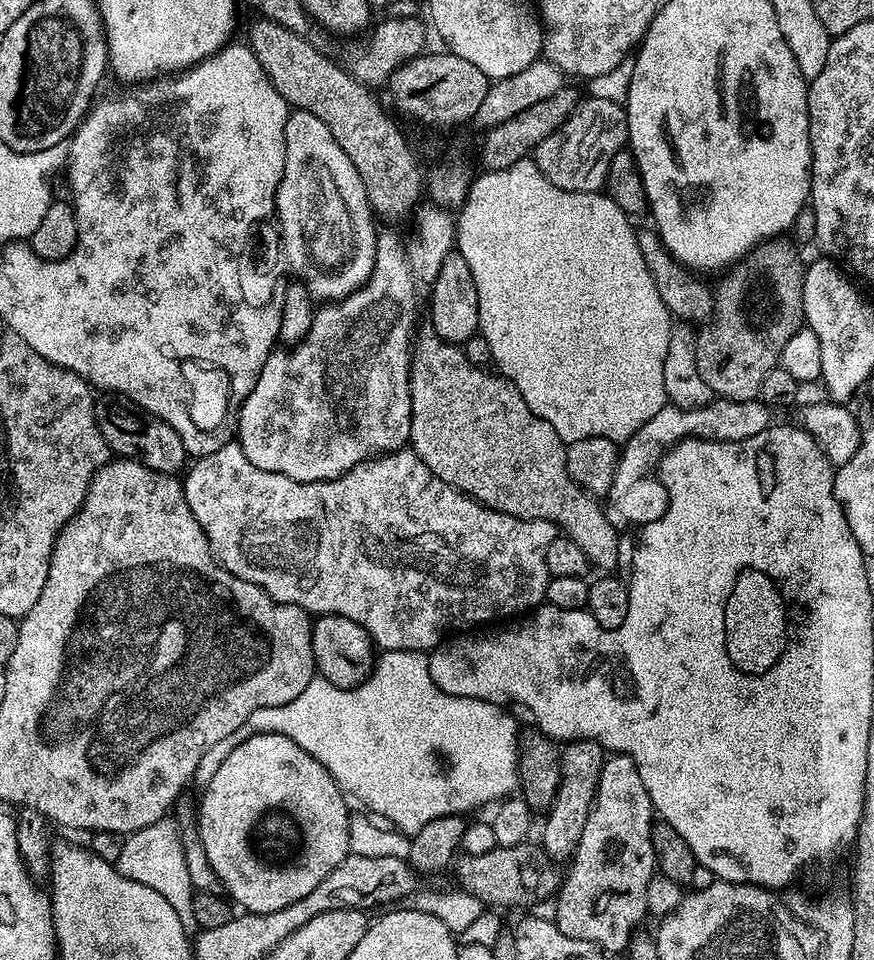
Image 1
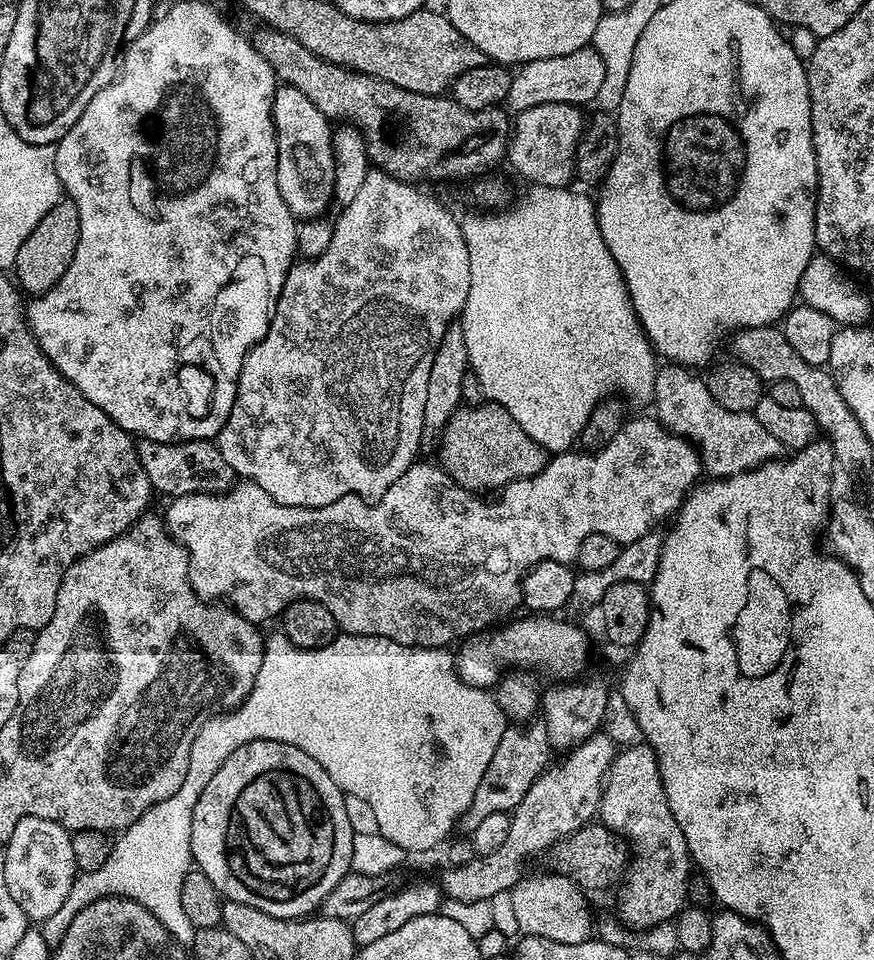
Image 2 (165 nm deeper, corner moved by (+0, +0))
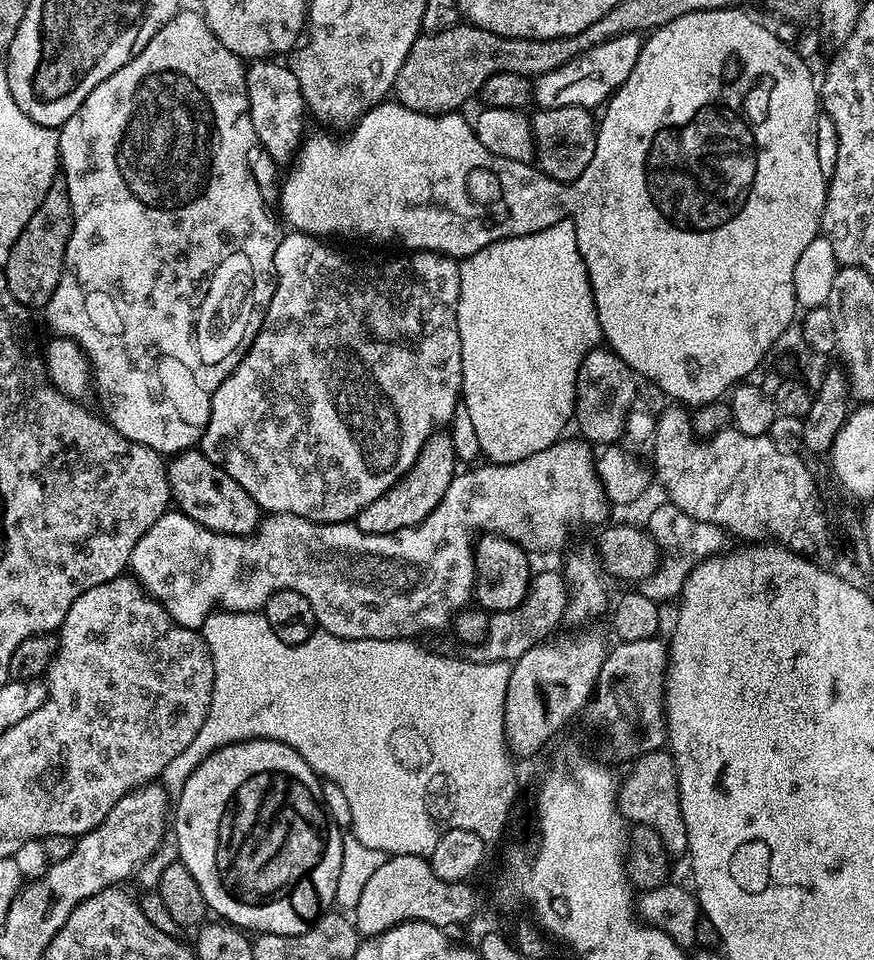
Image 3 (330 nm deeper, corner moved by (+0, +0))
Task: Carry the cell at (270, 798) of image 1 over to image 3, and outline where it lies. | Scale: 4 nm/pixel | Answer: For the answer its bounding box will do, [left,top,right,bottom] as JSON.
[175,740,344,935]

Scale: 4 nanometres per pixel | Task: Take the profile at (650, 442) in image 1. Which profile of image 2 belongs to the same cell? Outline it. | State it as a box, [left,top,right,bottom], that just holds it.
[162,415,698,648]

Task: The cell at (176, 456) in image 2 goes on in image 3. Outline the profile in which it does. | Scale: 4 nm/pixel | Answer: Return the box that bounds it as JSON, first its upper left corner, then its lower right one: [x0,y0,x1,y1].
[167,450,262,536]

